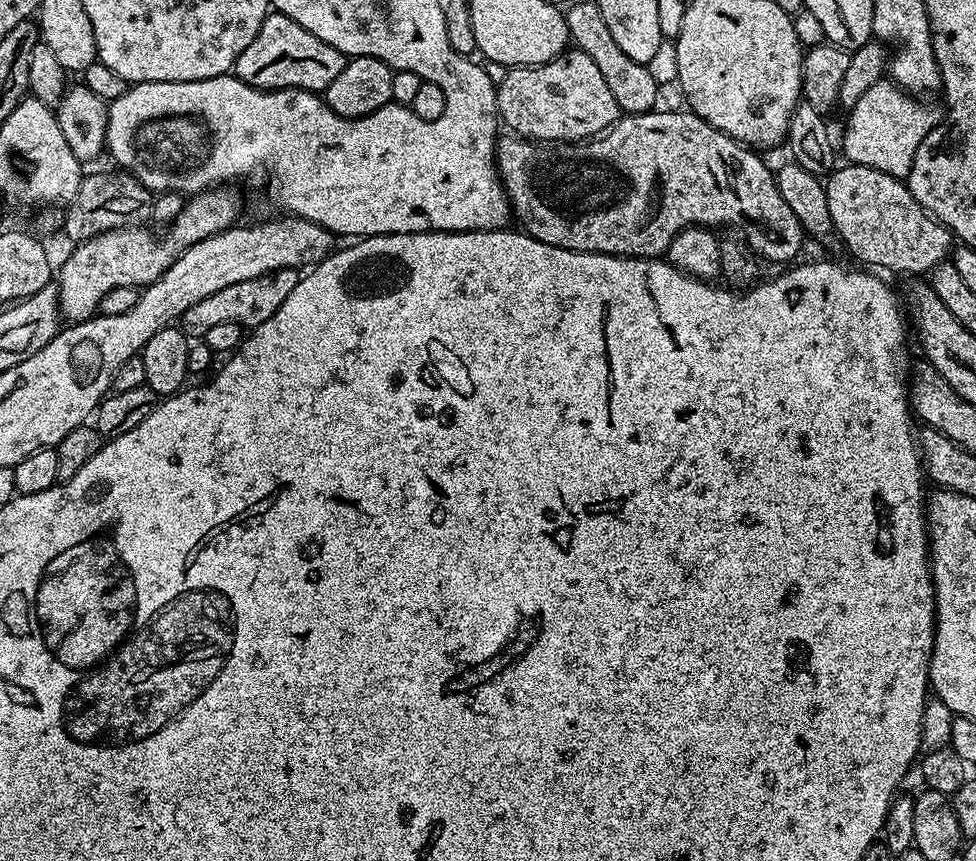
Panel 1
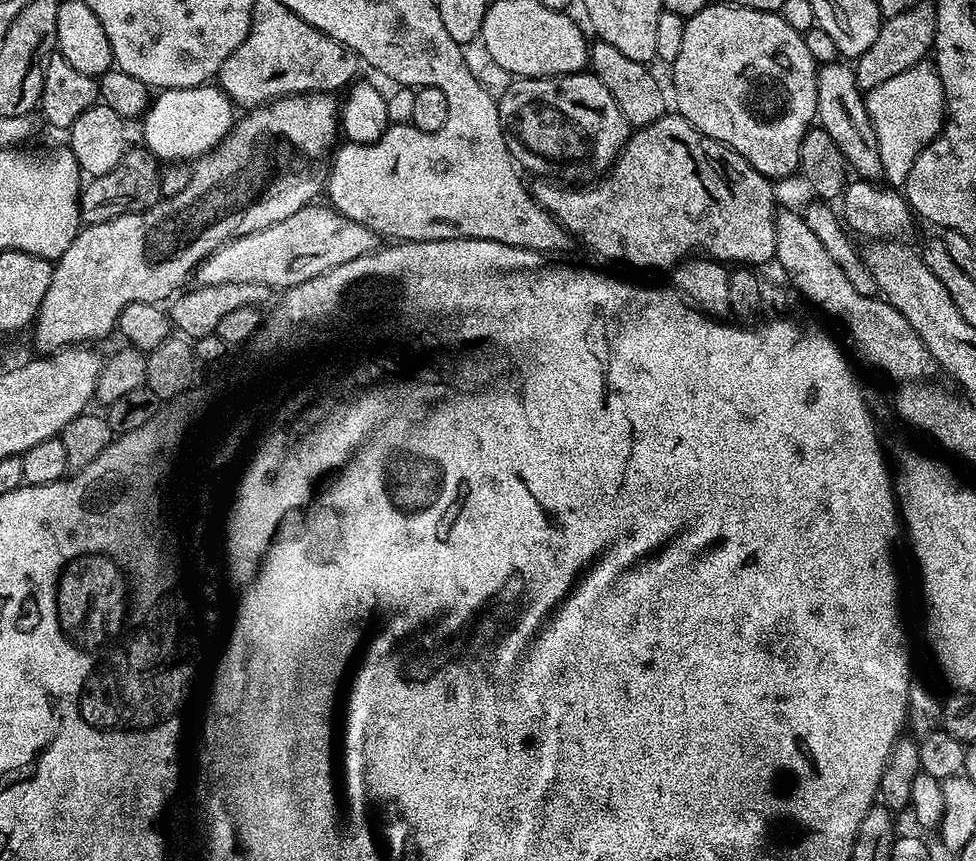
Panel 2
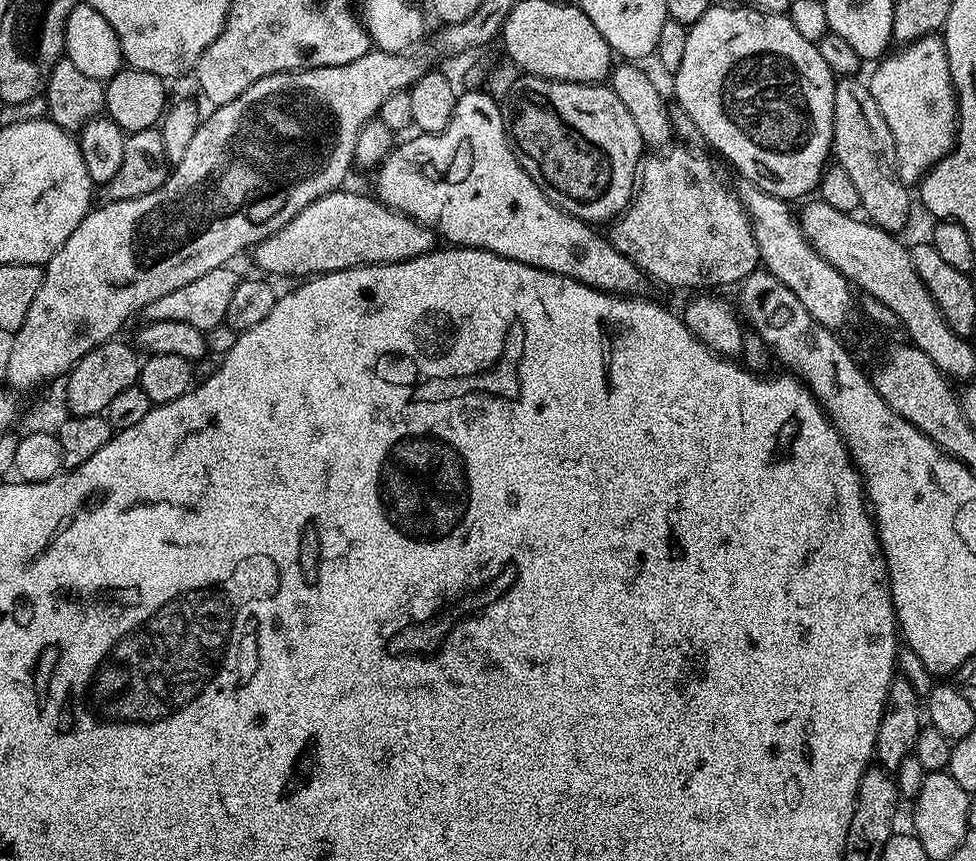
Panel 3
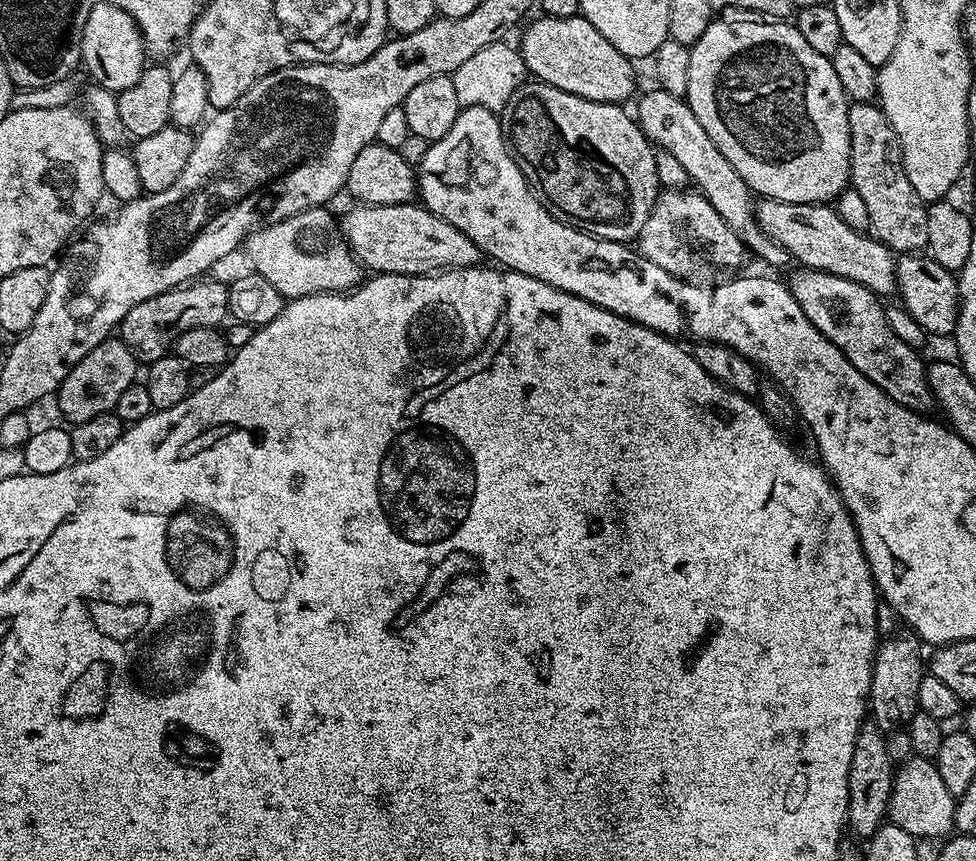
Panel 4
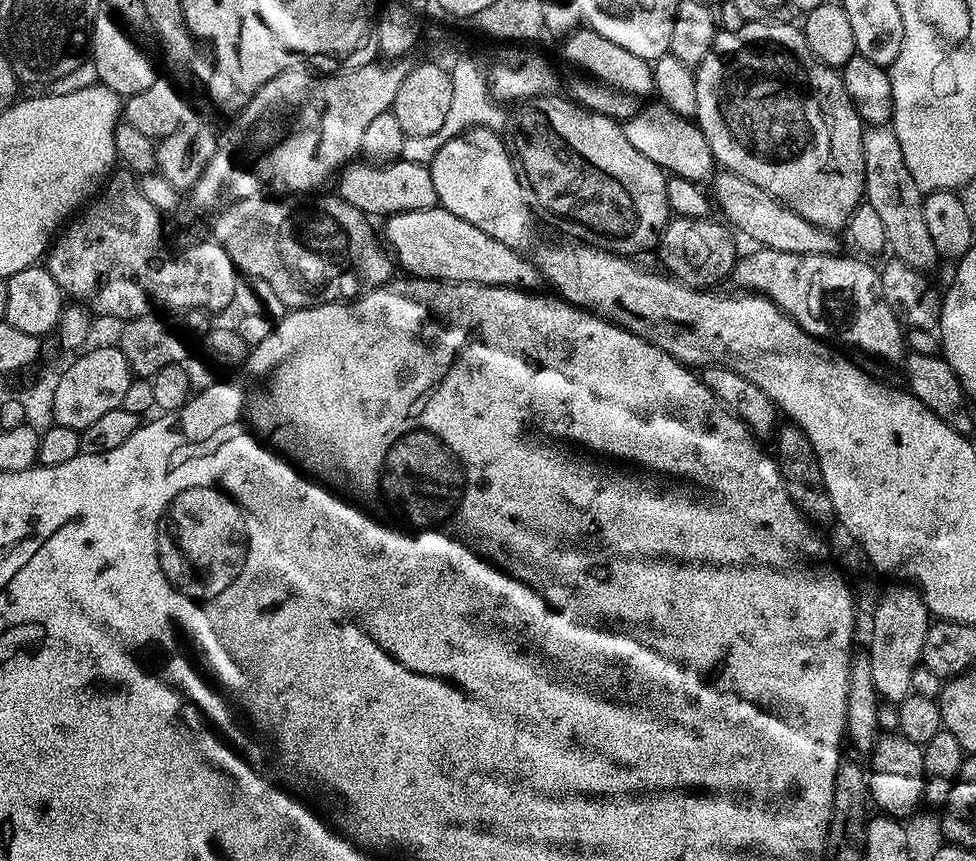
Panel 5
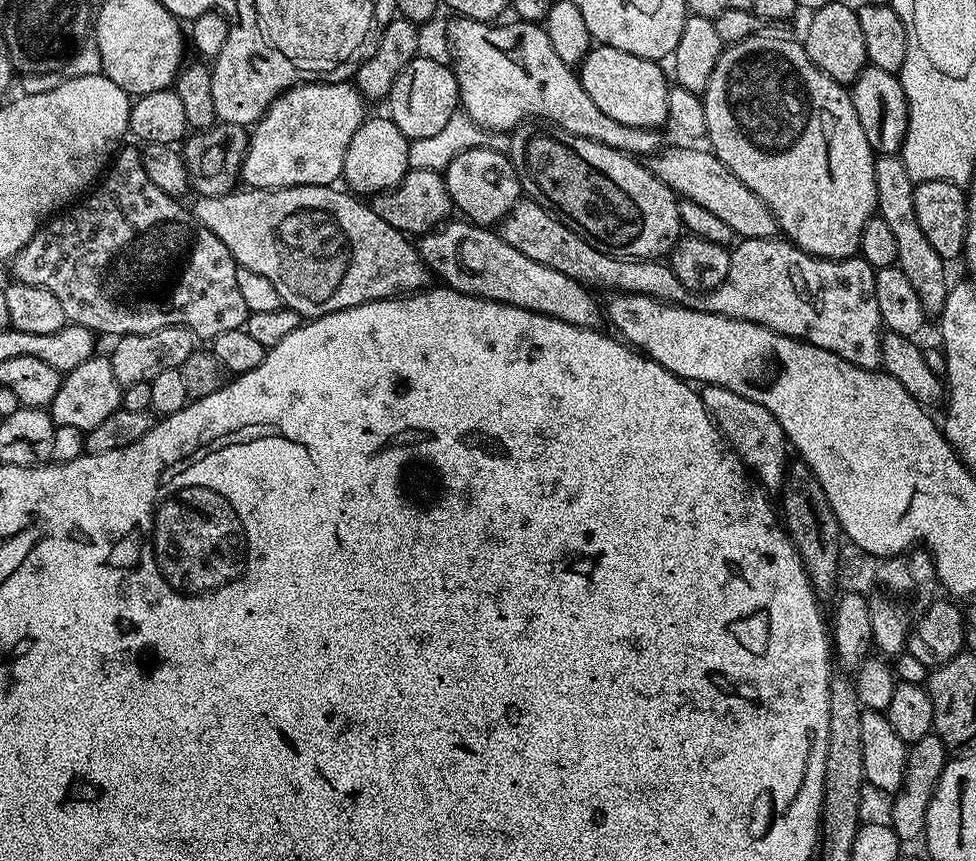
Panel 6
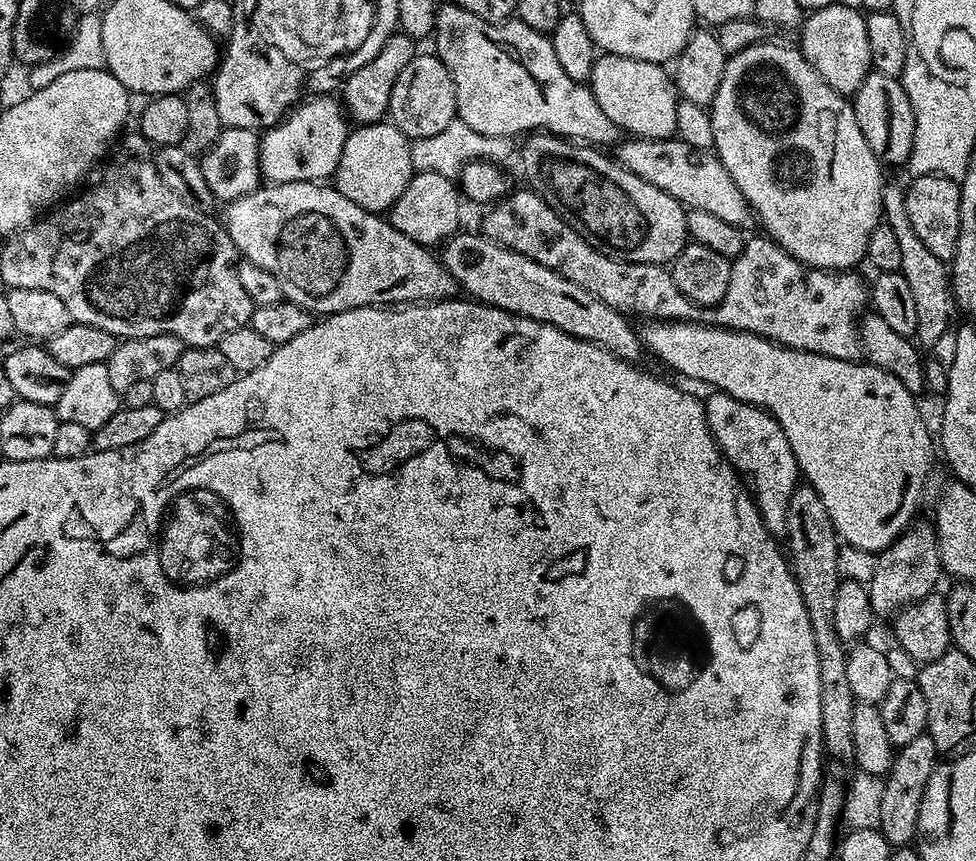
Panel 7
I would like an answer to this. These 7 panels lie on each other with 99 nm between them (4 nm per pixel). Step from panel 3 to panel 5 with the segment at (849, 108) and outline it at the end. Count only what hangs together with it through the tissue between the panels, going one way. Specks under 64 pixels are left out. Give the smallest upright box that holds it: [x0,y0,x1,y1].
[862,127,941,274]

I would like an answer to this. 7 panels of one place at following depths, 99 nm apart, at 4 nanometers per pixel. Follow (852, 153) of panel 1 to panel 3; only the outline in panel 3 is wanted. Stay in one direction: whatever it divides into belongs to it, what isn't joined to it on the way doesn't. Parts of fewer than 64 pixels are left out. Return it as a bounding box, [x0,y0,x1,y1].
[867,35,958,186]

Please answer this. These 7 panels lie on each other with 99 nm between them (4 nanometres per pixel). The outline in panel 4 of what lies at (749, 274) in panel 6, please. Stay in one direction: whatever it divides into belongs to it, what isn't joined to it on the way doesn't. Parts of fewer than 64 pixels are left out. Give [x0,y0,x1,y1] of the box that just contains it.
[786,266,934,414]

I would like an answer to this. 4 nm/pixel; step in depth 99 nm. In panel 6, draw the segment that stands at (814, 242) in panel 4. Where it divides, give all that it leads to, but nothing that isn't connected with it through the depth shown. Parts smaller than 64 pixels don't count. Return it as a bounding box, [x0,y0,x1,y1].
[646,146,778,239]

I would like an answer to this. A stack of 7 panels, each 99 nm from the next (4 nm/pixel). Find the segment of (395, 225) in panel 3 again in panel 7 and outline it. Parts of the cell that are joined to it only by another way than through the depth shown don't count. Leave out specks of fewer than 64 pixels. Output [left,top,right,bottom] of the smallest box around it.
[442,230,642,361]

